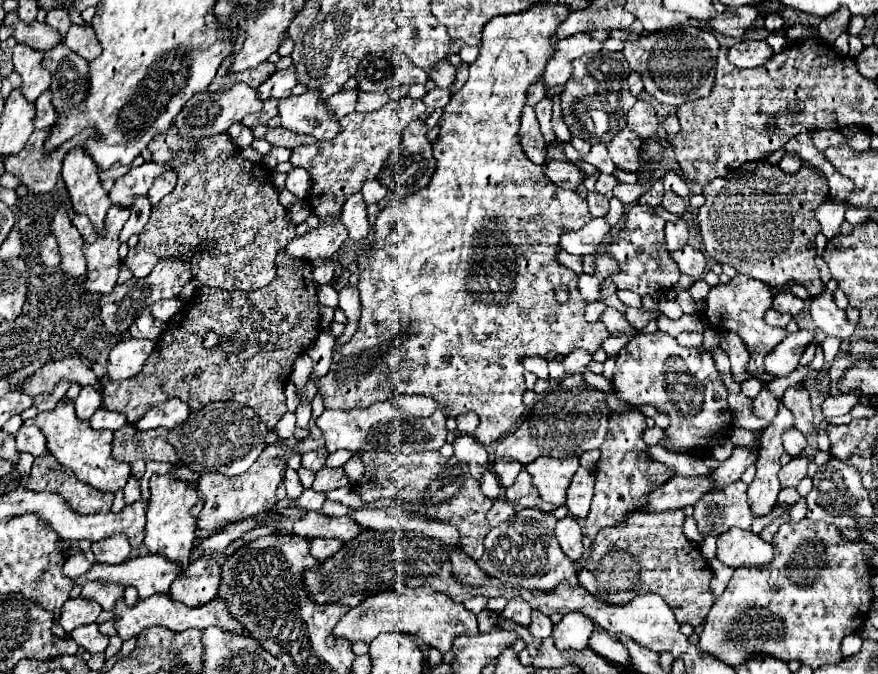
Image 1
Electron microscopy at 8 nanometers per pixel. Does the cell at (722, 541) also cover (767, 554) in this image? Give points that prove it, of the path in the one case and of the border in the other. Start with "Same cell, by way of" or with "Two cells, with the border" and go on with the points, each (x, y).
Same cell, by way of (724, 539), (745, 549)

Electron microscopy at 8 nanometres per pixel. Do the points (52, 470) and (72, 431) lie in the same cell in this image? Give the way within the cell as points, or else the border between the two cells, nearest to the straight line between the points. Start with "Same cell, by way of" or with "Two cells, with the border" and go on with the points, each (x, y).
Two cells, with the border (48, 451), (63, 466), (70, 468), (81, 482), (94, 486), (97, 490), (113, 493)

